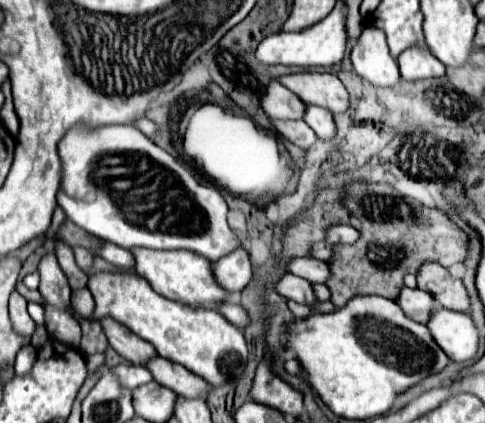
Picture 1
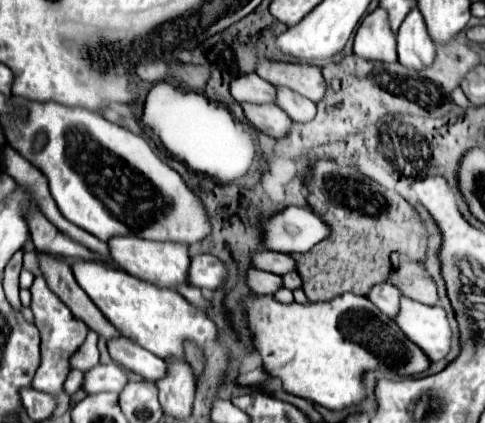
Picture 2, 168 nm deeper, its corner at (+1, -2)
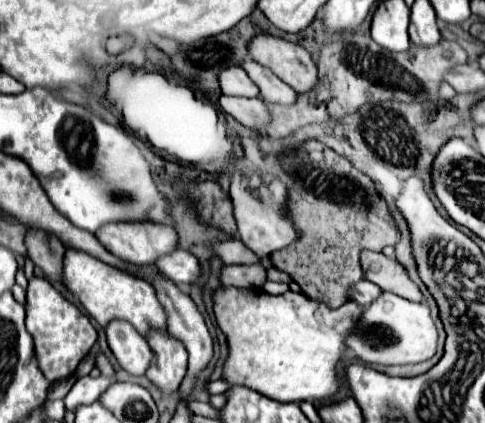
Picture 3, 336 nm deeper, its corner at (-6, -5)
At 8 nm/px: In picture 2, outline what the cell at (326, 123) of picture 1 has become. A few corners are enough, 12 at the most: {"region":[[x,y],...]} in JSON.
{"region":[[276,88],[276,104],[294,120],[316,118],[316,102]]}

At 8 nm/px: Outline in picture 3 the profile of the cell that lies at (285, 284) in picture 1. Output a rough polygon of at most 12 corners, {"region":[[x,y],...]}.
{"region":[[223,265],[223,287],[255,287],[265,283],[265,267]]}

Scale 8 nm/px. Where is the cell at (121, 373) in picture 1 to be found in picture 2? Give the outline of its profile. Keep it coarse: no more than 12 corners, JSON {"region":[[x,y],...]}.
{"region":[[98,364],[86,372],[88,394],[120,392],[128,384],[122,366]]}

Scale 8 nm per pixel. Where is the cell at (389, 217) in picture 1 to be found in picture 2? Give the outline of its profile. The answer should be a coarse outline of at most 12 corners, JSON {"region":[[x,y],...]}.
{"region":[[318,160],[310,208],[332,228],[292,254],[310,302],[366,296],[392,252],[426,258],[400,194]]}

